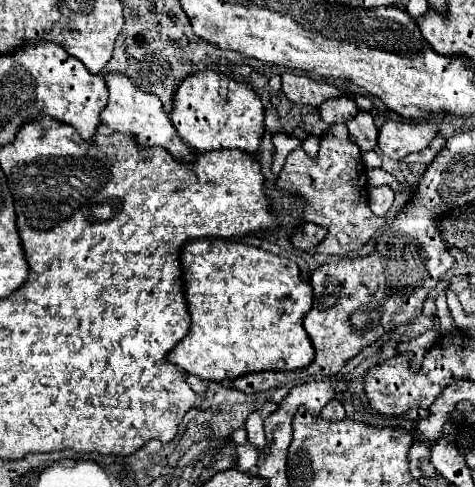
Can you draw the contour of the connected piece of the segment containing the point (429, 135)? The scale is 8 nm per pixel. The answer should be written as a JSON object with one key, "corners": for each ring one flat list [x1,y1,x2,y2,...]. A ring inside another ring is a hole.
{"corners":[[386,121,380,127,378,147,390,159,402,159,410,153,418,153,428,147,428,143,438,135,434,123,402,123]]}

